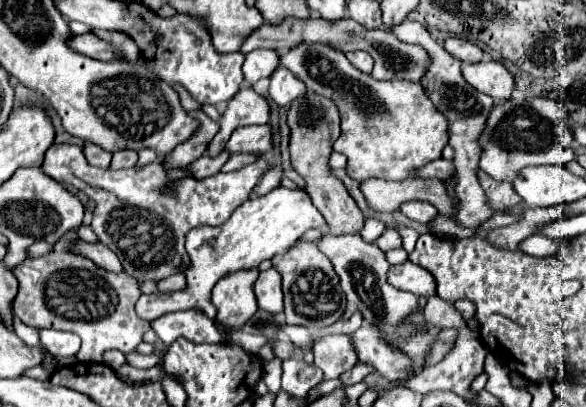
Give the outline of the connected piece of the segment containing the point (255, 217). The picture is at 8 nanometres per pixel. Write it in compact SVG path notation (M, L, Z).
M274 188L266 196L250 198L242 202L226 224L218 228L200 226L194 228L186 238L186 250L192 260L190 268L184 272L188 286L180 292L160 292L142 294L136 302L136 314L168 314L178 310L202 308L210 318L216 316L216 308L210 304L212 286L228 272L256 268L262 260L270 260L276 254L284 254L308 228L322 228L324 216L316 210L304 188Z

